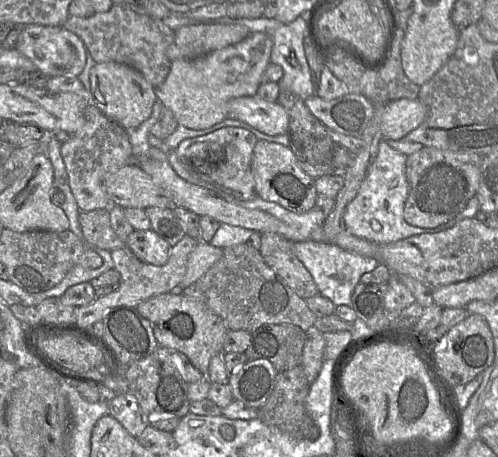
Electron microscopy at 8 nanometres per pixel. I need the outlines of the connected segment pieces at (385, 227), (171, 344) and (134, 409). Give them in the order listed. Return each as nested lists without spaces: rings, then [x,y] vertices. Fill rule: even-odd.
[[[405,139],[381,140],[378,154],[369,173],[360,186],[356,197],[347,205],[344,212],[344,225],[350,234],[377,243],[393,243],[410,236],[434,234],[452,228],[465,218],[475,218],[480,205],[477,194],[469,200],[465,209],[454,219],[436,228],[421,228],[408,224],[404,219],[404,206],[409,194],[409,184],[405,174],[405,163],[408,155],[425,147],[422,143]]]
[[[171,292],[151,297],[137,306],[138,312],[147,319],[159,346],[176,350],[207,376],[211,359],[223,353],[228,328],[223,320],[198,299],[183,293]]]
[[[131,392],[118,394],[109,404],[108,412],[133,437],[138,438],[148,420],[143,418],[139,403]]]

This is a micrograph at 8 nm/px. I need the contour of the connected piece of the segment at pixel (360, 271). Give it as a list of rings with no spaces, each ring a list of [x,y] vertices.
[[[303,241],[292,243],[292,252],[304,264],[318,286],[319,294],[330,299],[337,307],[339,305],[351,305],[351,296],[355,287],[360,283],[363,274],[373,271],[380,263],[372,258],[349,252],[334,243]]]

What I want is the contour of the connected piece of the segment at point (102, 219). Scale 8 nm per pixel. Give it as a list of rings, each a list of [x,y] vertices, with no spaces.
[[[109,209],[80,211],[79,223],[84,240],[92,245],[110,252],[126,246],[112,229]]]

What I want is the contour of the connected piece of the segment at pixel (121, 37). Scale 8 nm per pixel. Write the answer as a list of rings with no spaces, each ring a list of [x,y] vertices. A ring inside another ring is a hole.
[[[113,4],[108,11],[89,17],[69,16],[63,27],[83,41],[97,63],[112,61],[128,65],[140,72],[154,88],[160,86],[169,74],[171,61],[166,56],[166,49],[174,41],[174,31],[141,6]]]

